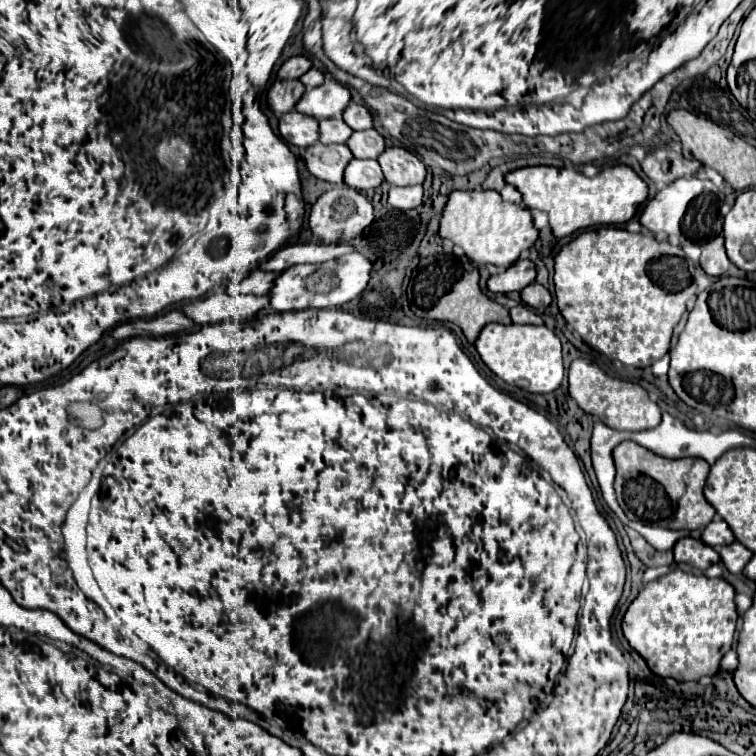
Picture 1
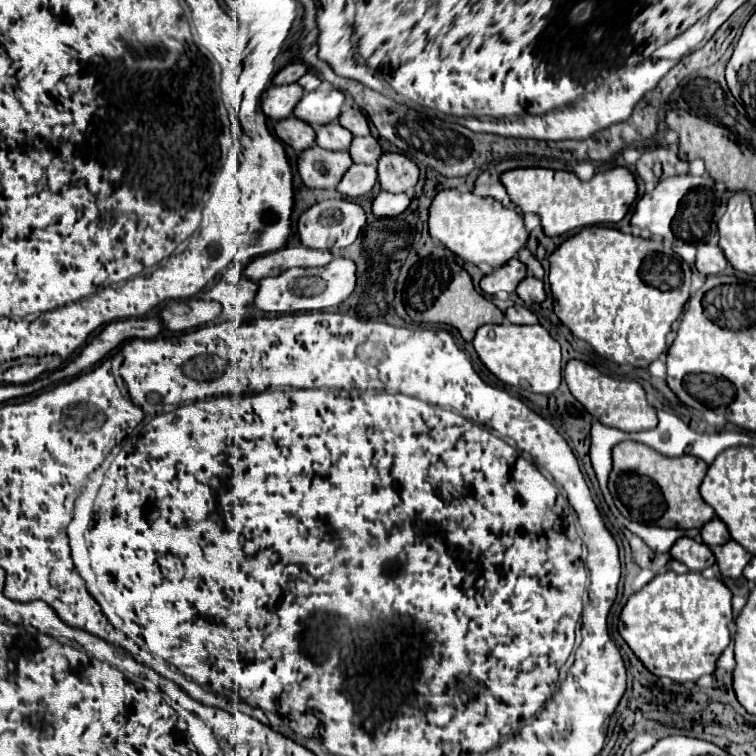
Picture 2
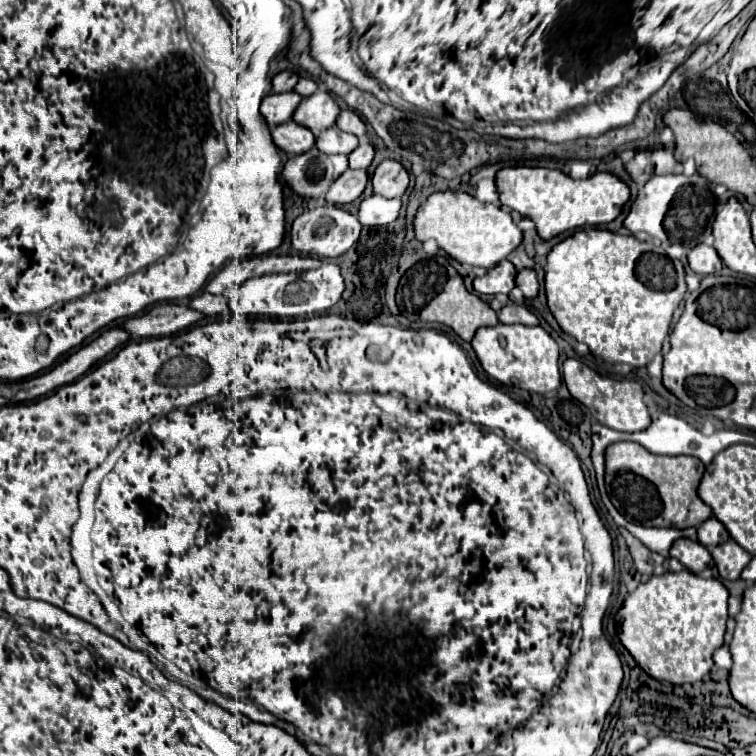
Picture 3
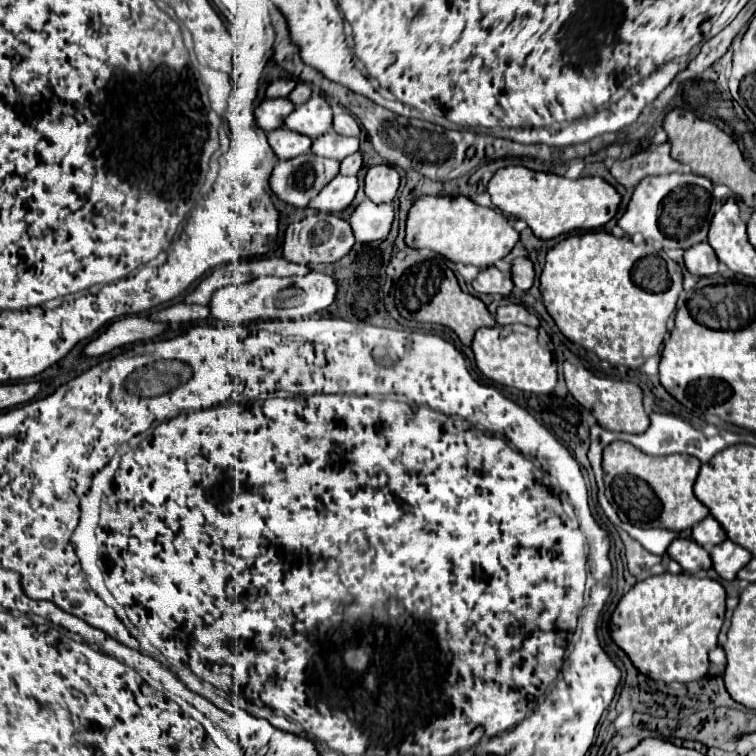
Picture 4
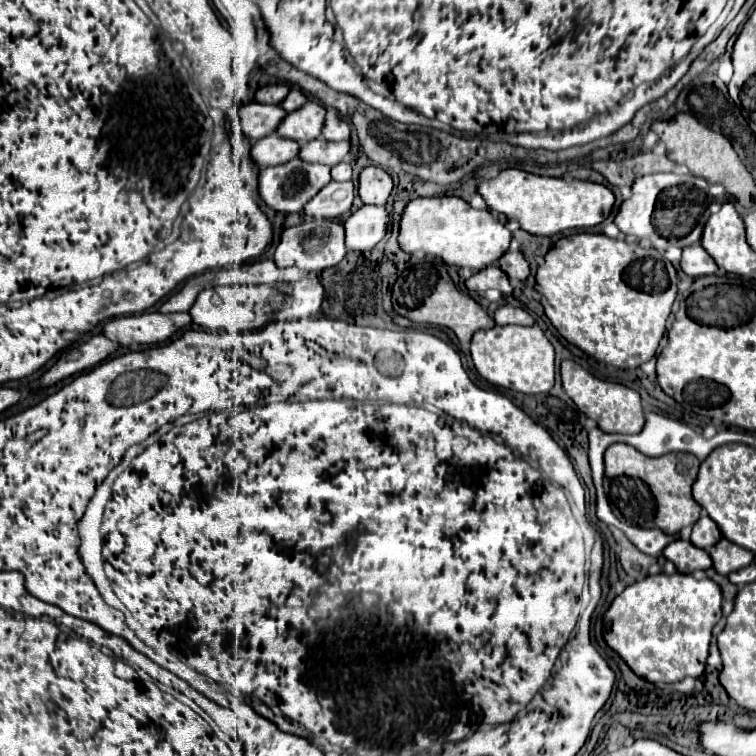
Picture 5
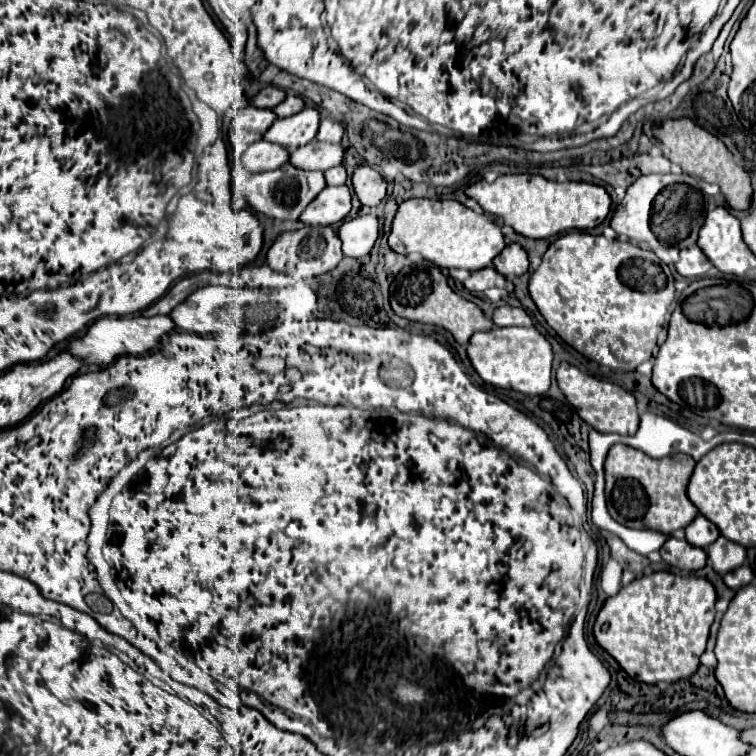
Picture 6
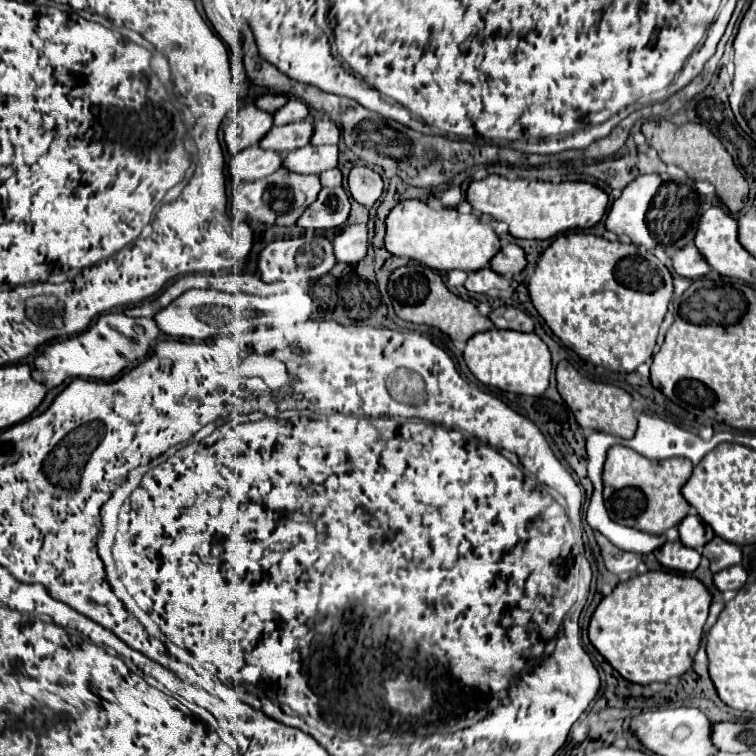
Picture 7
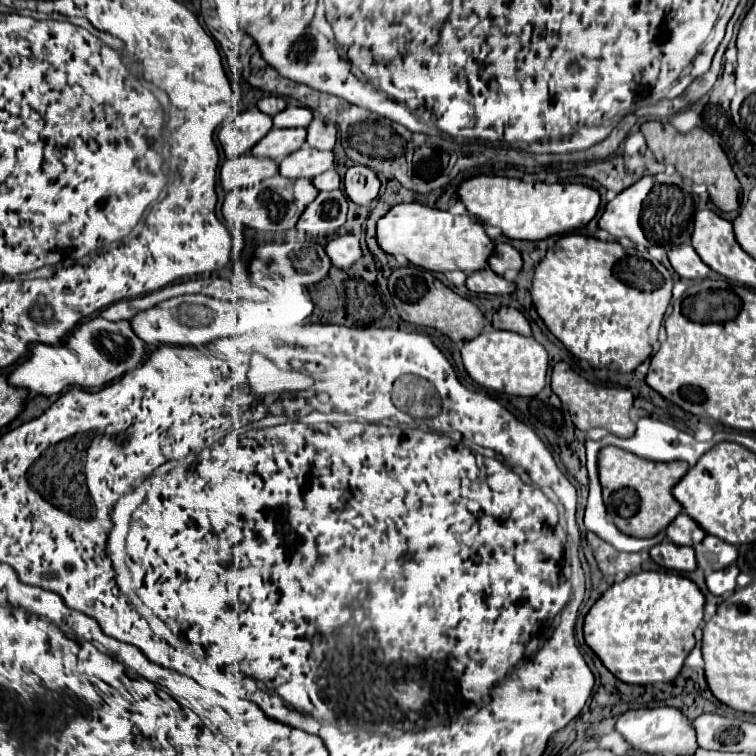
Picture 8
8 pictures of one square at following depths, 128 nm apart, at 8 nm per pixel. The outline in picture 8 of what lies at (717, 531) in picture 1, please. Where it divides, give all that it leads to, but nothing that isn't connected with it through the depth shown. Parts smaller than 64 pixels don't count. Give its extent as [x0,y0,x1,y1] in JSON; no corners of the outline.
[666,512,706,546]

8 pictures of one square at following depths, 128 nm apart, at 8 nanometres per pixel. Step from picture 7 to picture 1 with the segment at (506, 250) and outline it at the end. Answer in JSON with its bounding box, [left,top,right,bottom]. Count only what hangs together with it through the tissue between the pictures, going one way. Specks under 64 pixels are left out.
[520,282,552,310]

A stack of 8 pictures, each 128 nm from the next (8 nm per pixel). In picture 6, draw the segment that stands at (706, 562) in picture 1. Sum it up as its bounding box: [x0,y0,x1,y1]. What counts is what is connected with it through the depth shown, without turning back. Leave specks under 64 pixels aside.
[660,538,706,570]

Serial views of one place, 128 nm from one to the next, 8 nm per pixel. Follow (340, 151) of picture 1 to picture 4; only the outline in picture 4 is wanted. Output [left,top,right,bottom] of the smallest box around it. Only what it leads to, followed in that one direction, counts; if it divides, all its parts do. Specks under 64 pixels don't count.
[270,152,338,208]

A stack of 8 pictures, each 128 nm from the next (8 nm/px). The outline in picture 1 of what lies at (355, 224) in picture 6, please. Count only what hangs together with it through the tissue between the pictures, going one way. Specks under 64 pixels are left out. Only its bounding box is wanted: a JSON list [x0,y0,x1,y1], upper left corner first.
[388,186,424,210]

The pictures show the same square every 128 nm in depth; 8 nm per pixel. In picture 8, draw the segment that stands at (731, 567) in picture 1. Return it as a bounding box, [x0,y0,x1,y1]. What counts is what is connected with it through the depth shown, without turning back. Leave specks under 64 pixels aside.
[694,536,738,572]

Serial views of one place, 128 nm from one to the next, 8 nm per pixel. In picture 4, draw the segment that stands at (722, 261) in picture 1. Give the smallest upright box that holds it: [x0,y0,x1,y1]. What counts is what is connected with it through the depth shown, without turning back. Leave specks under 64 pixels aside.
[684,242,718,276]

